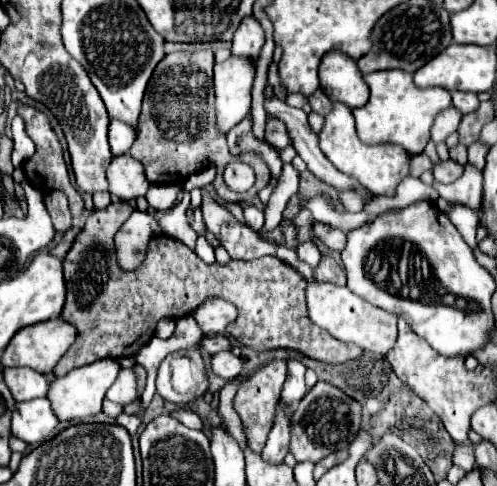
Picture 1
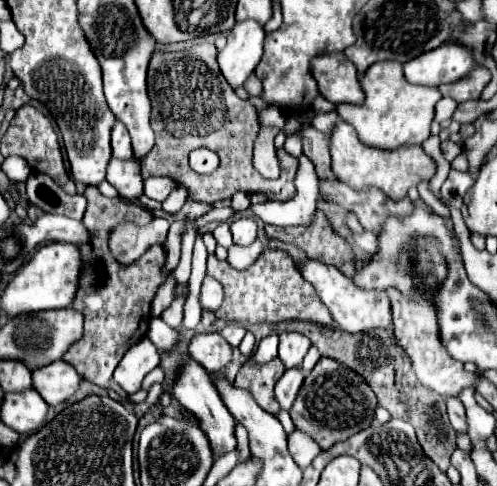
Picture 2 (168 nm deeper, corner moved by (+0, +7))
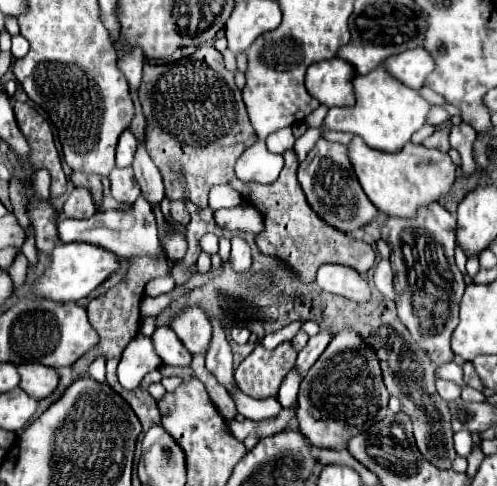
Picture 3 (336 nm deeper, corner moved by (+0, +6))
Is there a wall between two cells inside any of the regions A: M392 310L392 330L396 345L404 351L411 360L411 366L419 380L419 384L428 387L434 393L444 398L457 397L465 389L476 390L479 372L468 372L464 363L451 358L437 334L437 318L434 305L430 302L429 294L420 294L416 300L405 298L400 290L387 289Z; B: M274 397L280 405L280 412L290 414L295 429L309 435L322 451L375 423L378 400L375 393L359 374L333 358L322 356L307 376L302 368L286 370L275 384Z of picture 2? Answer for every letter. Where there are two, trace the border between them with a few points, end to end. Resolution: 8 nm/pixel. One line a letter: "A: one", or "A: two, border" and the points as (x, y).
A: one
B: two, border (305, 376), (296, 394), (288, 412)

